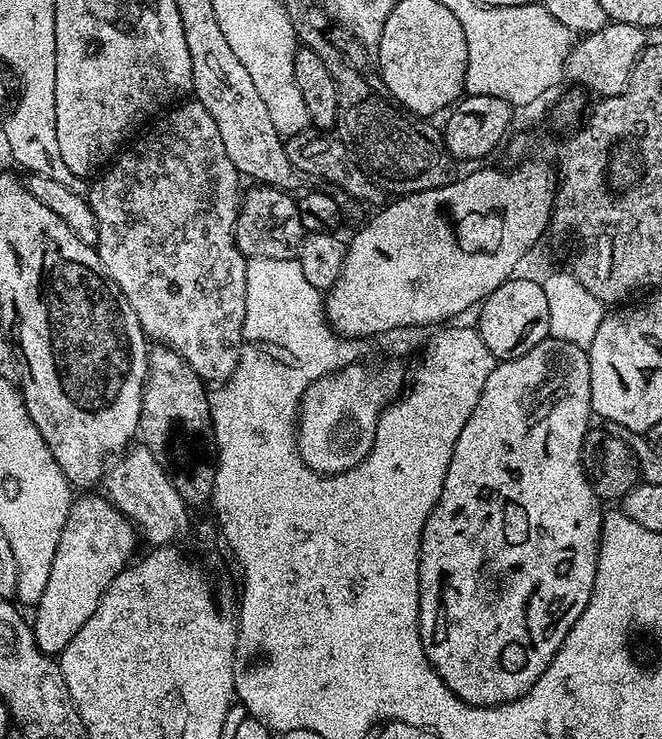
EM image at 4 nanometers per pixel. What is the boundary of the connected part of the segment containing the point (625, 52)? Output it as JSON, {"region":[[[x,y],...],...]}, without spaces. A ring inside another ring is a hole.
{"region":[[[609,22],[604,25],[602,30],[597,32],[589,32],[583,38],[577,39],[572,46],[572,52],[568,56],[566,65],[566,76],[570,81],[577,80],[580,84],[585,84],[592,92],[597,92],[597,97],[617,96],[624,92],[624,87],[628,85],[628,76],[632,73],[632,66],[639,58],[641,52],[646,47],[645,29],[638,26],[630,26],[629,24],[618,24]]]}

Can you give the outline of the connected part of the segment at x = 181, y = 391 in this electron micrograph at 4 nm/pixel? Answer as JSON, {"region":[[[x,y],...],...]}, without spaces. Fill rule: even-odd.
{"region":[[[156,346],[148,354],[148,377],[144,380],[142,410],[138,436],[143,447],[154,454],[158,466],[168,471],[174,490],[185,504],[207,505],[214,490],[216,449],[210,443],[209,432],[212,423],[212,402],[205,381],[172,348]],[[204,468],[208,468],[204,472]]]}

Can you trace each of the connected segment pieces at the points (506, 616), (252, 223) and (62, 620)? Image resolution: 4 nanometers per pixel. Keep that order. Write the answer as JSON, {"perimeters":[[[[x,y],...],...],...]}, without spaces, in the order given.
{"perimeters":[[[[549,338],[538,342],[534,350],[526,350],[522,358],[501,360],[495,367],[493,372],[489,371],[486,375],[486,386],[482,386],[482,394],[478,394],[478,406],[474,406],[470,422],[466,422],[466,426],[462,426],[462,434],[458,434],[450,466],[446,470],[442,494],[434,510],[428,515],[428,521],[424,523],[420,535],[418,562],[420,597],[416,621],[420,627],[420,644],[430,666],[445,686],[458,698],[462,698],[462,702],[479,708],[489,708],[520,699],[534,686],[534,682],[544,673],[546,666],[550,666],[566,634],[570,634],[578,614],[582,614],[582,610],[586,610],[586,602],[590,602],[590,594],[594,590],[596,559],[600,553],[600,525],[605,518],[605,513],[600,512],[602,501],[589,484],[582,463],[584,438],[590,431],[588,419],[593,419],[594,416],[590,398],[590,362],[587,351],[570,342]]],[[[252,186],[243,193],[236,219],[236,245],[246,257],[254,260],[297,259],[300,243],[306,235],[296,200],[287,191],[271,186]]],[[[80,494],[73,499],[70,514],[66,518],[66,526],[62,526],[62,538],[58,538],[58,550],[54,550],[54,563],[50,566],[46,590],[34,606],[36,620],[31,621],[32,633],[36,639],[36,647],[46,656],[55,657],[63,652],[70,638],[74,638],[74,634],[78,634],[78,630],[86,626],[86,618],[90,618],[90,614],[98,610],[100,595],[133,559],[132,551],[136,548],[136,540],[138,541],[136,525],[124,516],[111,500],[103,495],[92,495],[96,494]]]]}

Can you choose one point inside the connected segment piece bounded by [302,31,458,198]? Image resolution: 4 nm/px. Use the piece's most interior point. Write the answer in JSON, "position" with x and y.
{"position":[403,153]}

